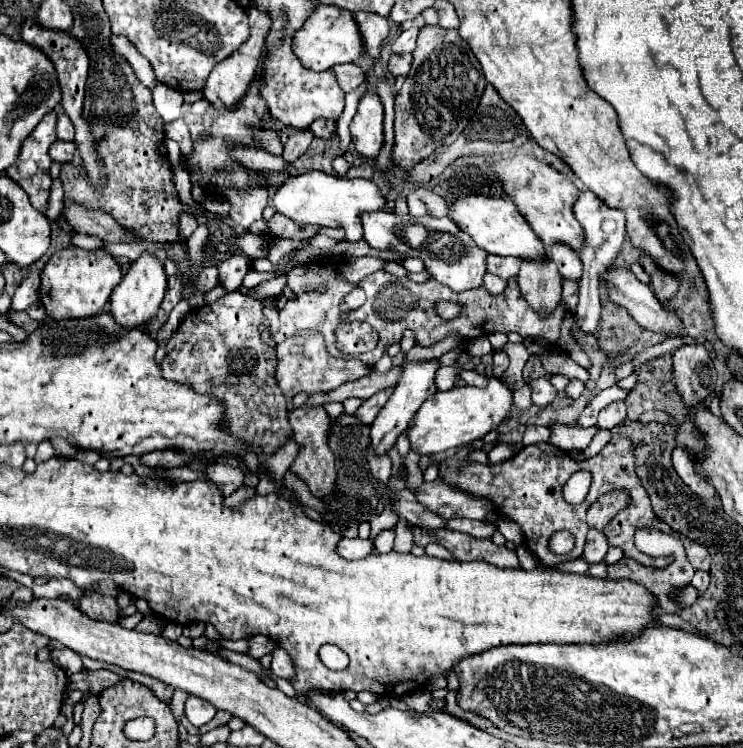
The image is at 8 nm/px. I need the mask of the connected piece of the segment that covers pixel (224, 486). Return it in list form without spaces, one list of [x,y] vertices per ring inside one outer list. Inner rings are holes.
[[[217,464],[217,468],[205,468],[205,474],[211,482],[215,482],[225,496],[233,494],[243,486],[245,474],[239,468],[229,468],[229,464]]]

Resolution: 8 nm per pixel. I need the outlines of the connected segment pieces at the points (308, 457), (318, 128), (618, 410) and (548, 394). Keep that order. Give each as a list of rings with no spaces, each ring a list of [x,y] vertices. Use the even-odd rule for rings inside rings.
[[[301,406],[289,412],[289,422],[293,426],[293,440],[303,446],[295,462],[291,464],[291,470],[307,482],[313,496],[323,498],[327,494],[335,494],[337,492],[337,470],[335,470],[335,456],[327,444],[327,430],[331,426],[331,420],[325,408],[323,406],[317,406],[317,408]]]
[[[319,120],[317,124],[313,124],[309,128],[313,132],[315,138],[323,138],[323,140],[331,140],[333,134],[337,132],[337,124],[335,122],[329,122],[329,120]]]
[[[625,402],[609,404],[607,408],[603,408],[603,410],[599,412],[599,422],[597,422],[597,426],[599,426],[599,428],[605,428],[605,430],[611,430],[611,428],[615,428],[615,426],[621,426],[621,424],[625,422],[625,416],[627,416],[625,410],[627,410]]]
[[[549,376],[533,380],[533,382],[529,382],[529,386],[531,386],[533,404],[537,404],[537,406],[549,406],[557,396],[557,390],[551,386]]]

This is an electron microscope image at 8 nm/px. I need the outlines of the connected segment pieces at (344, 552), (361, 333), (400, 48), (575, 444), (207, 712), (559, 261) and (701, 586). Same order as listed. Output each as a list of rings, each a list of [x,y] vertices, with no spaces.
[[[341,538],[337,544],[337,554],[345,560],[361,560],[373,552],[373,542],[361,538]]]
[[[365,322],[341,324],[337,328],[337,348],[345,356],[357,356],[377,346],[377,332]]]
[[[409,28],[405,32],[399,34],[399,38],[393,42],[393,52],[401,54],[401,52],[413,52],[415,50],[415,42],[417,42],[417,34],[421,28]]]
[[[555,422],[551,424],[551,436],[549,442],[561,450],[585,450],[595,436],[597,426],[593,428],[581,428],[581,426],[569,426]]]
[[[189,694],[187,702],[185,702],[185,716],[193,726],[197,726],[197,728],[205,726],[207,722],[213,720],[215,714],[217,714],[217,708],[213,704],[209,704],[207,700],[203,700],[199,696]]]
[[[551,246],[551,260],[557,264],[559,274],[569,280],[579,280],[583,264],[577,252],[571,252],[569,246]]]
[[[702,570],[695,571],[691,584],[698,590],[700,595],[703,595],[709,588],[709,574]]]

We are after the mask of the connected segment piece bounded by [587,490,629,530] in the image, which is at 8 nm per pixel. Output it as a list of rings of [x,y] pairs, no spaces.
[[[613,490],[609,494],[603,494],[589,510],[587,510],[587,524],[589,528],[595,528],[595,530],[603,530],[611,518],[621,510],[625,508],[629,502],[629,496],[627,492],[623,490]]]

